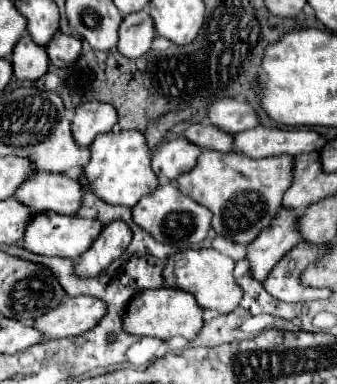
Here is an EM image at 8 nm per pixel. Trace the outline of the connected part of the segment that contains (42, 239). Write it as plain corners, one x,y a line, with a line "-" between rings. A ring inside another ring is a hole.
40,213
30,219
24,231
24,249
44,257
66,257
78,259
84,251
90,249
94,239
100,235
102,223
98,219
82,219
72,215
58,215
58,213

